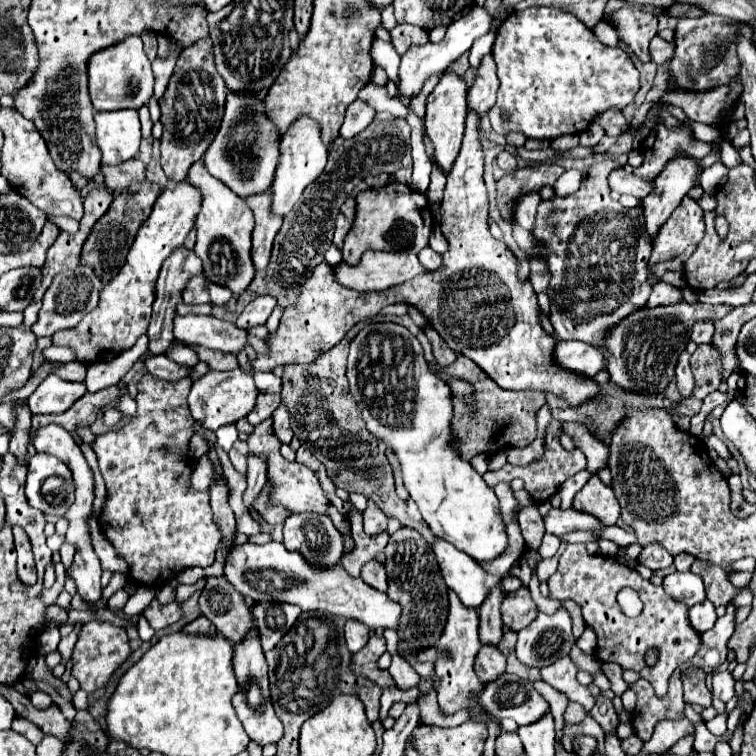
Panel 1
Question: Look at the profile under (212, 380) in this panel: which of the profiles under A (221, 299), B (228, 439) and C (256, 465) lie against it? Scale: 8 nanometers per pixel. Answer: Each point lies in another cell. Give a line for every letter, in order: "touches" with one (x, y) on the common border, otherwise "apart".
A: apart
B: touches (224, 424)
C: apart

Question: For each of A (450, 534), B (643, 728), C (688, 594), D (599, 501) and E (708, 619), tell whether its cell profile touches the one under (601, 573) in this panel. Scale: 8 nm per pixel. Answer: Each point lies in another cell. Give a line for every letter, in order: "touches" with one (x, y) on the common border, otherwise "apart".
A: apart
B: touches (658, 695)
C: touches (674, 597)
D: apart
E: touches (690, 624)

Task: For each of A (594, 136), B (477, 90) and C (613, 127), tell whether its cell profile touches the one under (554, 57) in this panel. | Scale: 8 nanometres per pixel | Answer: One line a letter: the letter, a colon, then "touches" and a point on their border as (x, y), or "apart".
A: touches (586, 128)
B: touches (498, 81)
C: touches (605, 110)

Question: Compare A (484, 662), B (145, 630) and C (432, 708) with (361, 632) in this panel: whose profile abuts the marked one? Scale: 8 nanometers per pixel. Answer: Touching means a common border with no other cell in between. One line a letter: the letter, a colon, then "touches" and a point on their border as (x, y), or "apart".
A: apart
B: apart
C: apart

